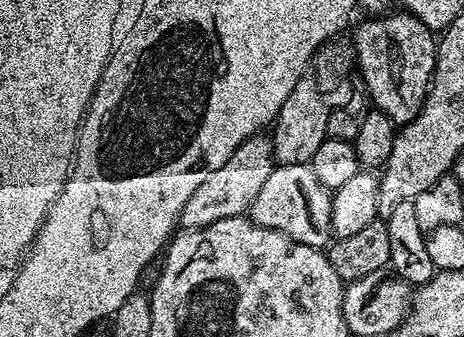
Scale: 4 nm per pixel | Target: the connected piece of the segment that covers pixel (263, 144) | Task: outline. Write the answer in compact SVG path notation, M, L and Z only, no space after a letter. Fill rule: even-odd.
M264 132L250 135L245 142L238 144L238 148L234 148L230 160L226 160L218 172L206 176L206 180L198 184L194 196L190 196L190 200L186 200L186 208L182 208L179 225L184 230L197 230L218 220L247 215L254 204L254 196L258 196L262 184L266 184L273 165L271 137Z

